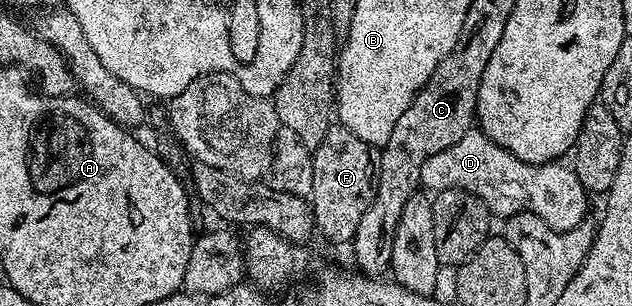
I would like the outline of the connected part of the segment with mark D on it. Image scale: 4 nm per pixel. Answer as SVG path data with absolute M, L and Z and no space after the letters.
M473 130L467 132L454 146L446 146L446 150L438 150L438 154L430 154L426 162L422 162L420 183L429 193L445 192L457 188L476 196L488 208L489 213L500 215L500 218L516 216L520 212L532 212L542 218L555 232L568 232L572 228L585 223L588 212L589 193L582 186L575 171L567 163L553 162L551 164L531 164L514 158L502 146L498 146L484 132Z

